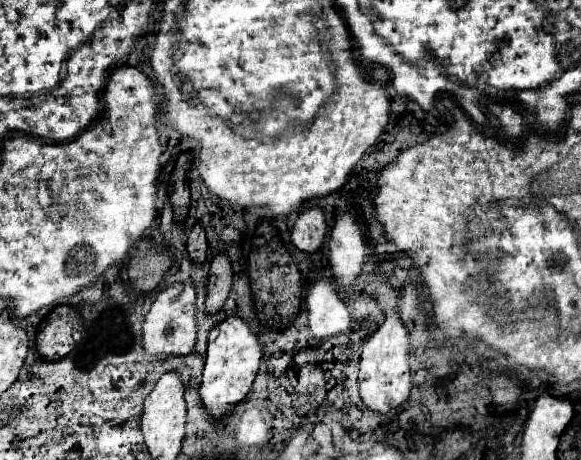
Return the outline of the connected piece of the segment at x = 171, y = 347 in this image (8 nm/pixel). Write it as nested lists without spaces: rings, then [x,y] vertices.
[[[178,281],[164,287],[144,319],[144,349],[150,355],[188,355],[196,343],[196,287],[192,281]]]

